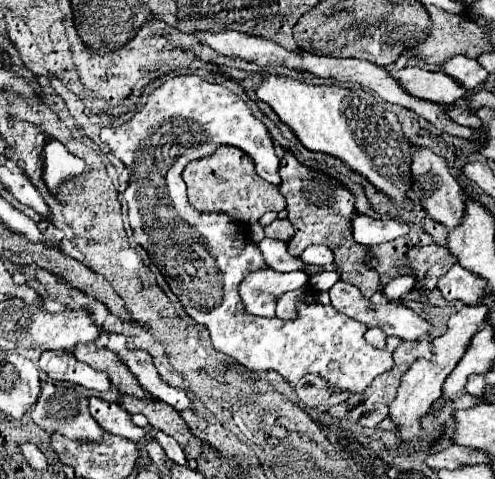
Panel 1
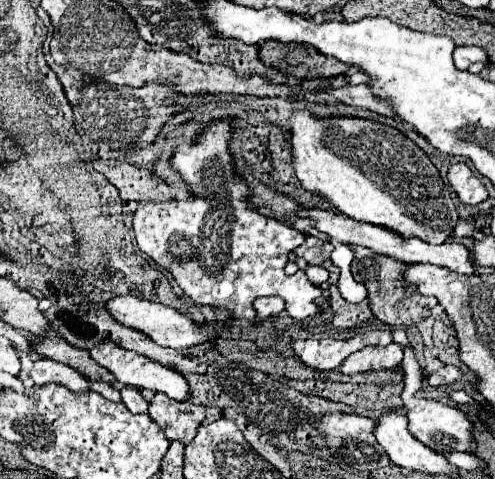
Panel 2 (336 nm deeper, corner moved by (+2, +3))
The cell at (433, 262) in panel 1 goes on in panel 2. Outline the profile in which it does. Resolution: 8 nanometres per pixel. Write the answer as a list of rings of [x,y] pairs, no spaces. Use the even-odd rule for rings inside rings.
[[[352,247],[352,253],[354,253],[354,259],[352,259],[350,271],[352,271],[354,279],[368,289],[370,309],[374,311],[374,315],[382,323],[410,327],[410,325],[416,325],[416,323],[430,317],[430,313],[438,301],[434,297],[418,295],[416,287],[406,283],[406,279],[402,277],[402,271],[406,269],[406,265],[402,261],[374,253],[374,251],[368,251],[366,247]]]

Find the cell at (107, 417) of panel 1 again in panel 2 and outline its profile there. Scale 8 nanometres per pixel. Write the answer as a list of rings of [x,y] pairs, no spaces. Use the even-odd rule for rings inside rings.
[[[38,359],[34,361],[30,369],[30,377],[34,379],[36,385],[46,385],[46,383],[58,383],[68,387],[70,391],[88,391],[88,379],[82,377],[78,371],[72,367],[52,361],[52,359]]]

